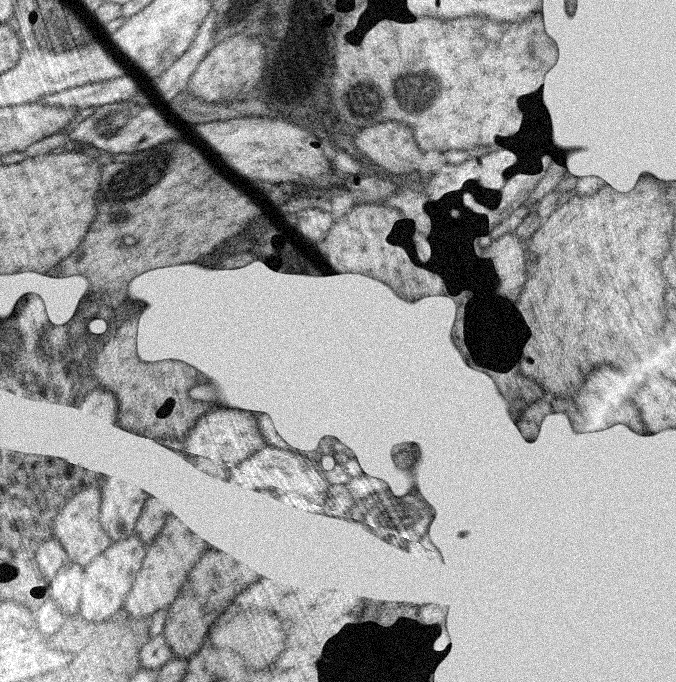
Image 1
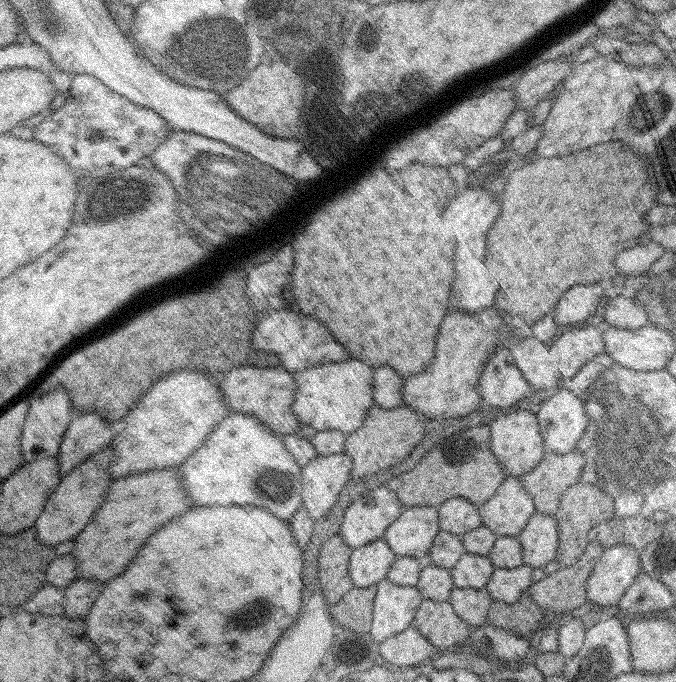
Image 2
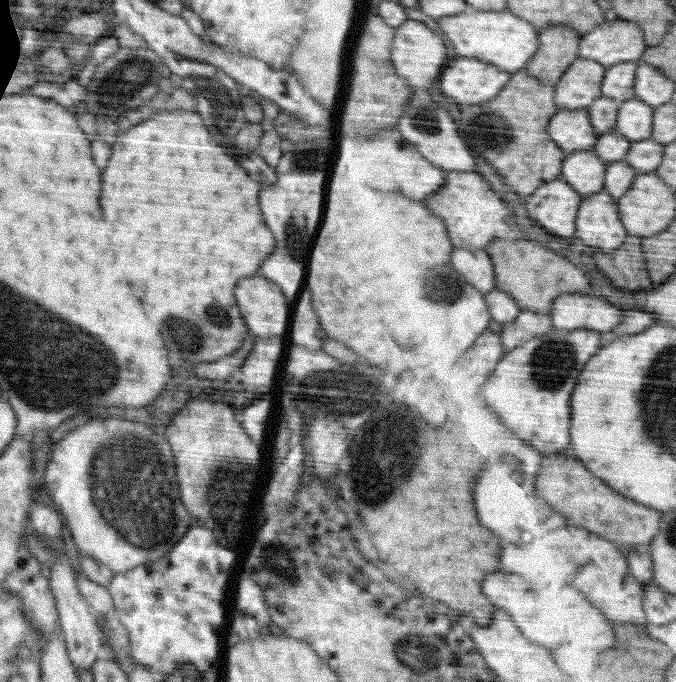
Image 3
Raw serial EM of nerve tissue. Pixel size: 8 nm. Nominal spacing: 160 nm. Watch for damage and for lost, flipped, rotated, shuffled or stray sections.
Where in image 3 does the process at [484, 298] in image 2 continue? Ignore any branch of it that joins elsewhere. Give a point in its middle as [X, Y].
[387, 161]

